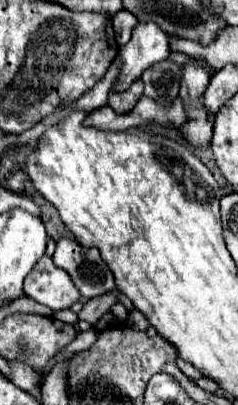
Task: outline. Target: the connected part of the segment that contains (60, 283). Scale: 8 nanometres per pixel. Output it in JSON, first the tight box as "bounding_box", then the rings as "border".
{"bounding_box":[24,255,80,311],"border":[[[44,255],[36,267],[24,279],[24,291],[34,301],[48,305],[54,311],[68,309],[80,299],[70,275],[52,263],[52,257]]]}

